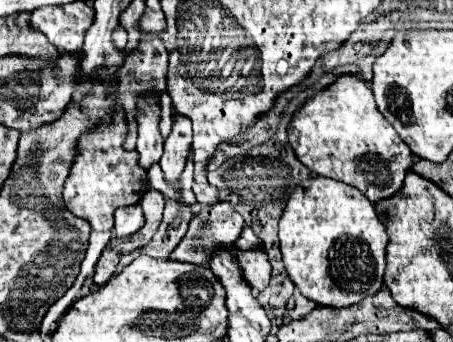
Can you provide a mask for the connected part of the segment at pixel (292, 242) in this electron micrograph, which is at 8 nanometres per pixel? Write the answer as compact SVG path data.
M320 176L302 180L282 212L278 236L288 276L316 304L342 308L382 288L384 248L388 244L386 228L378 220L374 204L356 188Z

